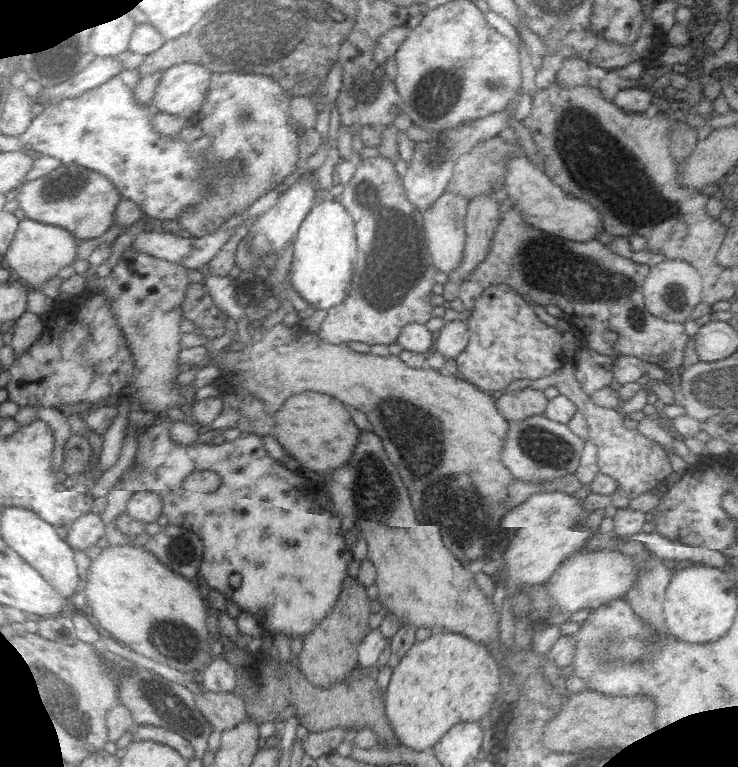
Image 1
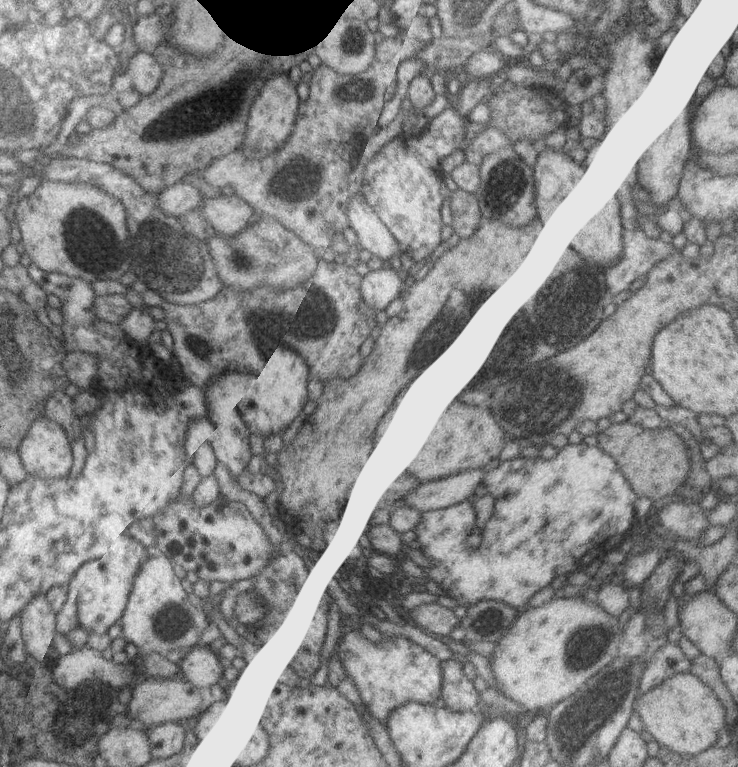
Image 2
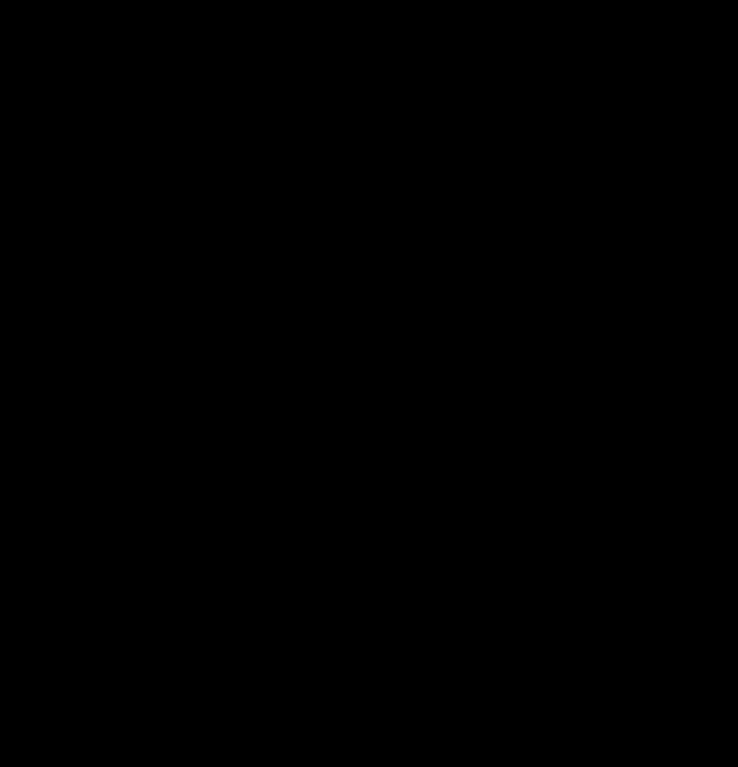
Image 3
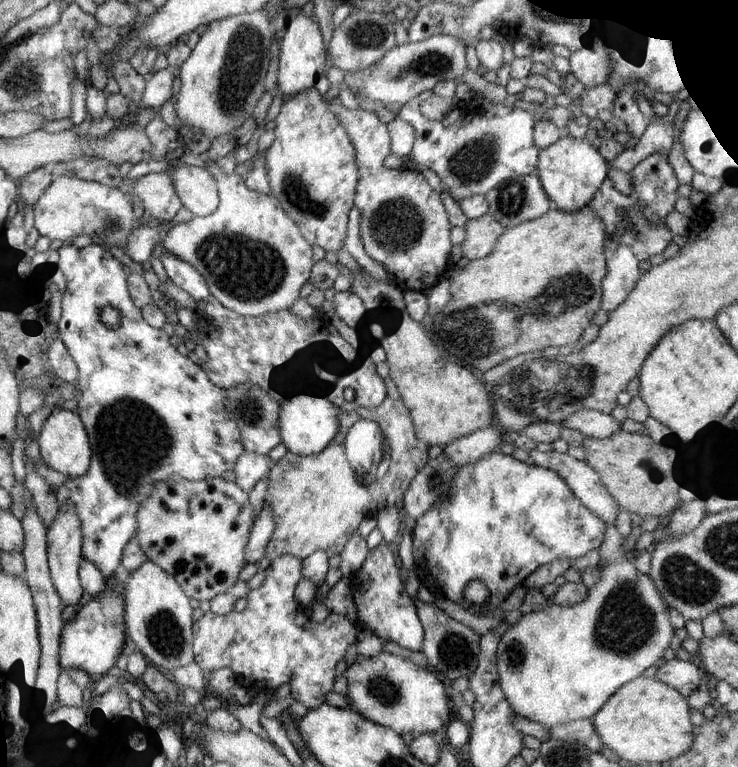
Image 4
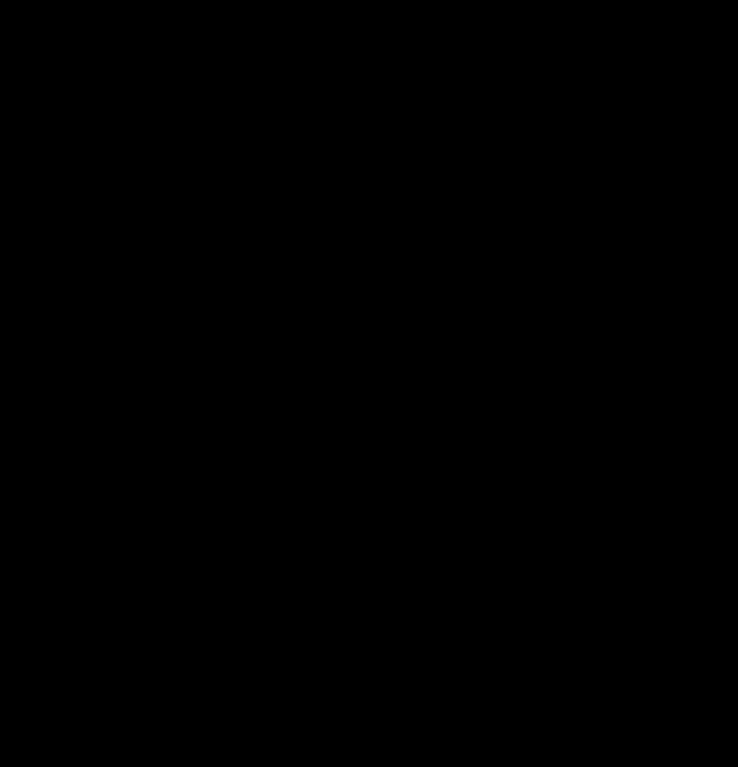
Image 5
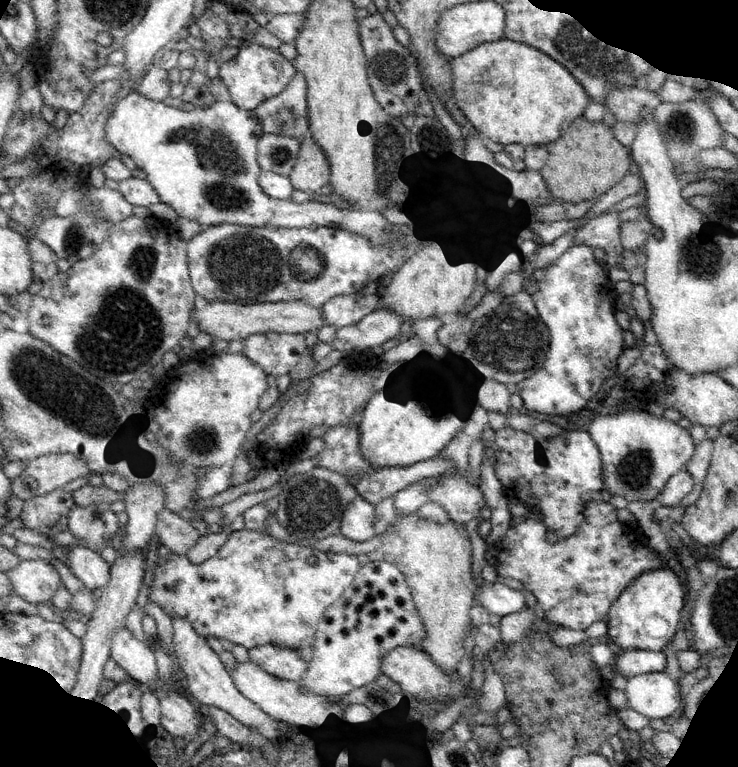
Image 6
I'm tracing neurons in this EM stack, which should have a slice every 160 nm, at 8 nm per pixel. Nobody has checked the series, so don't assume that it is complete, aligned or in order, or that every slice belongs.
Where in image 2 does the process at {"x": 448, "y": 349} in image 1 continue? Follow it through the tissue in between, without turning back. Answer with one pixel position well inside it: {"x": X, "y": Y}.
{"x": 372, "y": 235}

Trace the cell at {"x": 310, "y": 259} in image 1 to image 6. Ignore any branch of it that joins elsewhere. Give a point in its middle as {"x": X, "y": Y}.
{"x": 416, "y": 416}

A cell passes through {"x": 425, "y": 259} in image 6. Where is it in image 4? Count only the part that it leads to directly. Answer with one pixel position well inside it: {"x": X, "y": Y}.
{"x": 444, "y": 401}

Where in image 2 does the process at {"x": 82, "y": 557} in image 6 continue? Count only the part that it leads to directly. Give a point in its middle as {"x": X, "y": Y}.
{"x": 139, "y": 442}

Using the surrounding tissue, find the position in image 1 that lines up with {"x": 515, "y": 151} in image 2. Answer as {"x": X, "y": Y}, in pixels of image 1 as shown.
{"x": 601, "y": 456}

